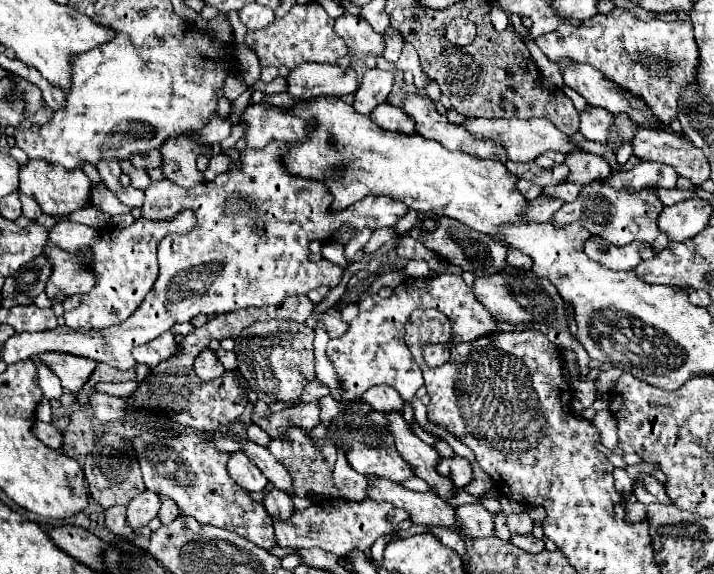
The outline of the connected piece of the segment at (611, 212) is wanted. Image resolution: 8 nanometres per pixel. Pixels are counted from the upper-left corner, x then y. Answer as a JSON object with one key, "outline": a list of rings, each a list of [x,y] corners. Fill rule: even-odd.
{"outline":[[[594,181],[592,187],[584,187],[584,191],[576,201],[560,207],[558,213],[554,213],[552,223],[554,225],[580,223],[590,233],[598,233],[600,237],[604,237],[608,243],[614,245],[626,245],[636,239],[644,243],[652,243],[660,233],[656,225],[656,217],[660,215],[660,209],[662,203],[652,189],[644,189],[640,193],[624,193],[624,191],[612,191],[610,185],[602,185]]]}

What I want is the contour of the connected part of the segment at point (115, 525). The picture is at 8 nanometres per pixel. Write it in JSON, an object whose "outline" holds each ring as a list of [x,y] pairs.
{"outline":[[[116,505],[116,507],[110,507],[104,511],[104,517],[106,517],[106,527],[114,533],[114,535],[122,535],[122,537],[130,537],[134,535],[134,531],[128,527],[126,523],[126,507],[122,505]]]}

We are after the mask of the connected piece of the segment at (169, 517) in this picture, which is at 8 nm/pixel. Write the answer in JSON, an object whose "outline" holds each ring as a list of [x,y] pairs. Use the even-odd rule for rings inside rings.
{"outline":[[[160,497],[160,501],[162,501],[162,507],[160,507],[158,517],[160,517],[160,519],[162,519],[162,523],[166,525],[166,523],[174,521],[174,517],[176,517],[176,515],[180,515],[180,511],[178,511],[178,505],[176,505],[176,503],[172,503],[172,499],[170,499],[170,497]]]}

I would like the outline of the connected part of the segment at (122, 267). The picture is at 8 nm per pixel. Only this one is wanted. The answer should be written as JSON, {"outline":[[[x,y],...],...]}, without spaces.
{"outline":[[[190,209],[180,211],[168,221],[148,221],[138,219],[126,229],[110,229],[108,233],[98,233],[90,245],[92,261],[90,269],[96,277],[96,285],[82,297],[82,305],[74,311],[64,313],[64,323],[70,329],[106,329],[128,319],[152,291],[158,277],[158,243],[170,235],[186,235],[196,227],[196,215]]]}

